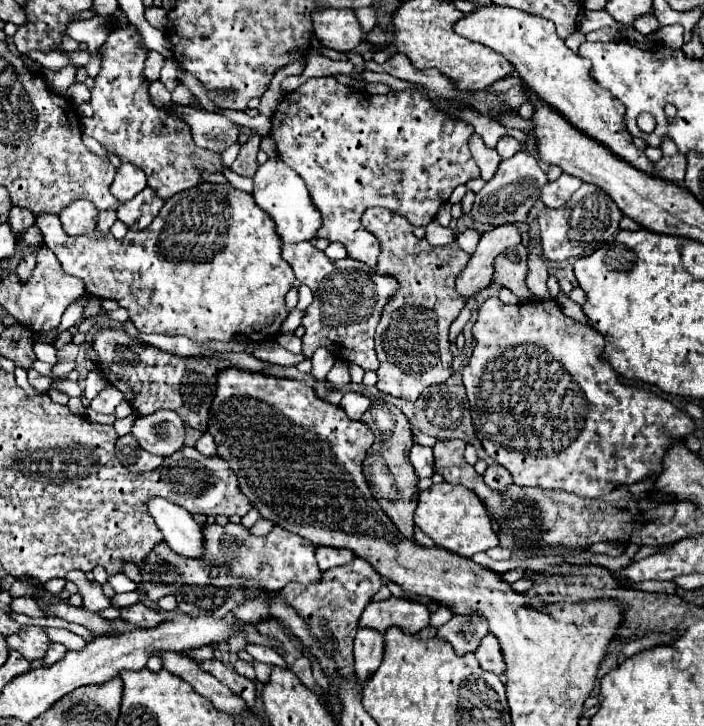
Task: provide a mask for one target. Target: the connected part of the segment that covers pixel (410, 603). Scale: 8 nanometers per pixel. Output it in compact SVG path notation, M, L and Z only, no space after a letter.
M389 597L385 601L371 601L359 619L359 627L373 627L381 633L397 625L407 633L419 633L429 625L431 611L427 605L409 597Z

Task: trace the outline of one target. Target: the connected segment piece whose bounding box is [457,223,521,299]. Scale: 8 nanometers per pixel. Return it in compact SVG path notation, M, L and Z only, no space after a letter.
M503 223L481 235L475 253L471 255L467 267L457 277L457 291L469 299L479 289L485 289L493 277L493 261L509 245L521 243L521 233L515 223Z

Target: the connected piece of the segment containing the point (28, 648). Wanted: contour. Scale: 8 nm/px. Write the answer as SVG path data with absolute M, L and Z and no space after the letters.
M25 627L23 633L13 633L7 637L7 645L15 651L19 651L27 661L45 657L45 651L49 647L49 639L41 627Z

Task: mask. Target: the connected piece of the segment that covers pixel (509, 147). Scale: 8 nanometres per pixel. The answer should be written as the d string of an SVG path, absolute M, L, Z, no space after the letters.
M503 135L497 143L497 153L501 155L501 159L509 159L513 157L517 151L521 149L521 143L517 139L513 139L511 135Z

